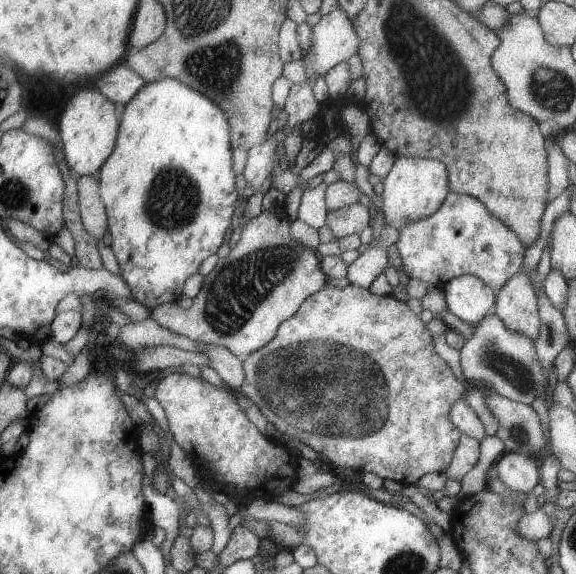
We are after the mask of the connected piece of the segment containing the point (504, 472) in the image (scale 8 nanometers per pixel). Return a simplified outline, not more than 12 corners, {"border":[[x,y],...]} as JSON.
{"border":[[504,451],[497,478],[512,491],[529,493],[539,484],[531,456]]}

